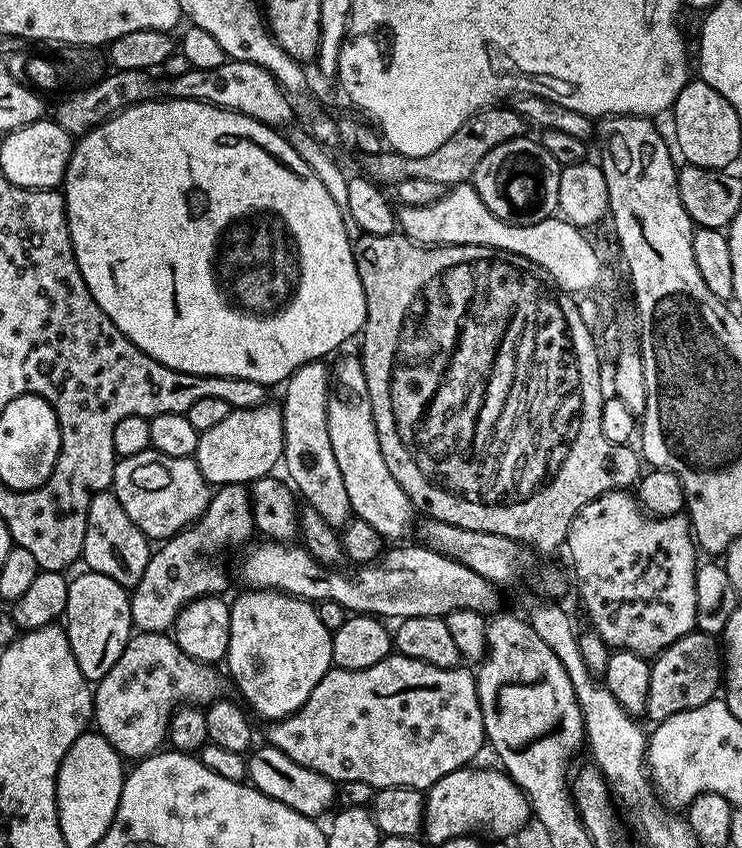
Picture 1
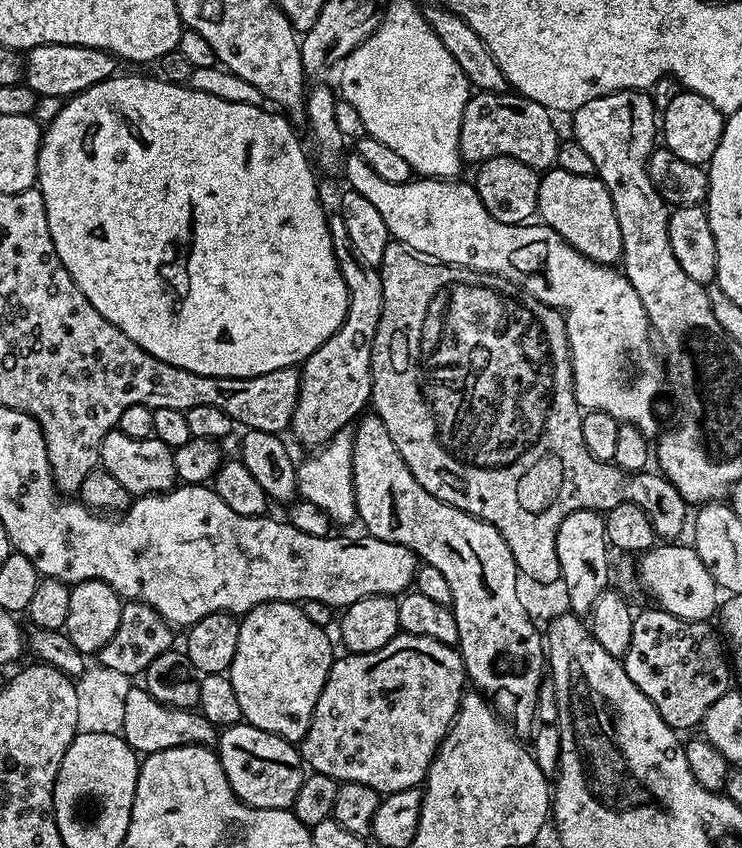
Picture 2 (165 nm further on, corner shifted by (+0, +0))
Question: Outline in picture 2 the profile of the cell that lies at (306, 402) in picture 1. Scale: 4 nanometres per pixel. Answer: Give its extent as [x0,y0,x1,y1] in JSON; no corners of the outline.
[290,214,382,450]

